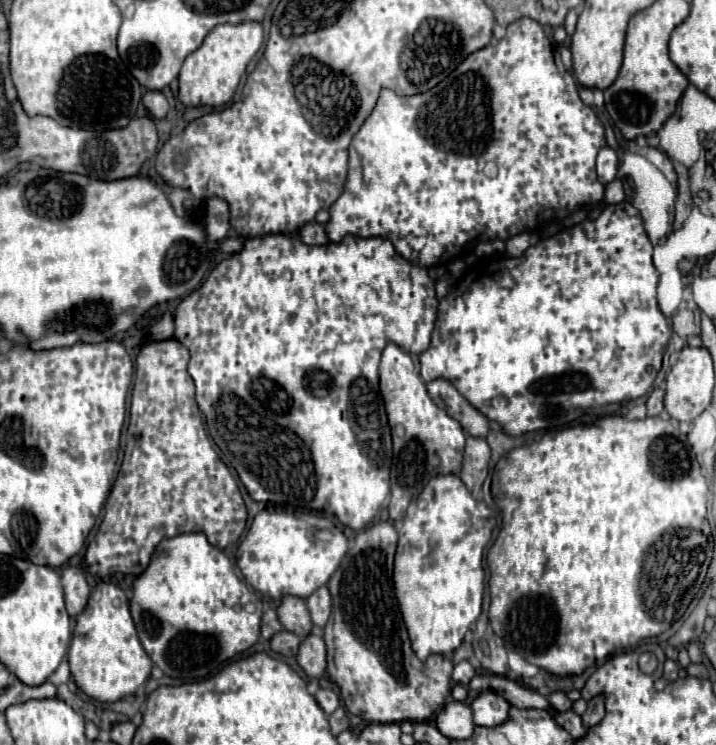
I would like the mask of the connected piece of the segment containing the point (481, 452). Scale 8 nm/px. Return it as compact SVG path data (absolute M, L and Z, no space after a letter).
M467 436L467 446L463 454L463 468L459 478L469 488L473 496L479 496L481 486L489 472L489 460L491 460L491 448L485 442L485 438Z

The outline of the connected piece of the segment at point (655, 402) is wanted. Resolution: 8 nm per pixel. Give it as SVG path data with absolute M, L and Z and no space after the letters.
M655 388L647 398L647 416L659 416L663 412L663 390Z

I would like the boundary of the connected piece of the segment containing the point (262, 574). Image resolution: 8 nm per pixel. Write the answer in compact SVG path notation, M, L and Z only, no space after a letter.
M264 509L237 548L237 566L243 578L263 596L281 600L285 596L309 598L313 590L325 586L339 568L347 552L345 534L335 528L329 518L309 514L294 514L284 510Z

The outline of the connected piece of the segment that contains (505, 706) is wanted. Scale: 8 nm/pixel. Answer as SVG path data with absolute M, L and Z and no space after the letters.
M483 692L471 704L473 720L479 726L499 726L509 720L511 704L495 692Z

